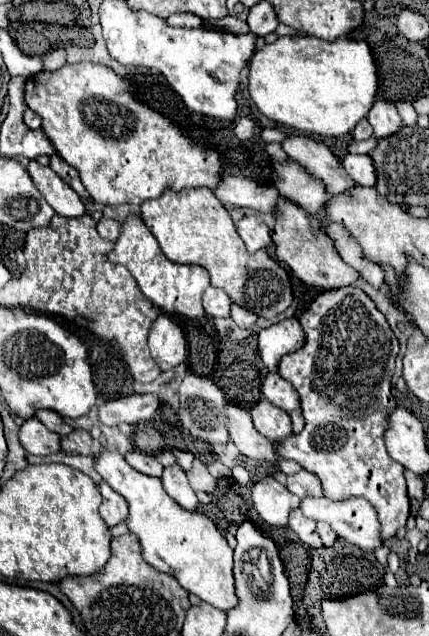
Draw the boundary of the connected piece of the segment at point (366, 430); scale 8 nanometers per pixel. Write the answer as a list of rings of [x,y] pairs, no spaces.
[[[343,287],[343,289],[331,289],[331,291],[325,291],[321,293],[311,305],[309,309],[299,317],[299,323],[305,331],[305,345],[295,351],[295,353],[287,353],[281,357],[279,361],[279,369],[277,373],[287,379],[299,393],[301,397],[301,409],[303,409],[303,417],[305,417],[305,429],[297,435],[289,435],[289,439],[283,439],[275,451],[285,457],[285,459],[293,459],[297,463],[301,463],[303,469],[315,473],[319,479],[321,479],[321,487],[323,487],[323,495],[327,499],[333,499],[333,501],[343,501],[347,497],[365,497],[375,509],[377,509],[377,515],[379,515],[379,523],[381,523],[381,539],[387,541],[391,537],[395,537],[397,529],[405,527],[405,521],[409,517],[409,497],[407,497],[407,487],[405,487],[405,475],[403,475],[403,467],[393,461],[385,449],[385,431],[387,431],[387,425],[389,425],[389,415],[391,411],[397,407],[395,403],[395,397],[391,395],[391,375],[393,375],[393,369],[395,369],[395,357],[399,353],[399,343],[397,343],[397,337],[395,333],[391,331],[389,323],[385,321],[383,313],[375,307],[375,303],[369,299],[369,295],[365,291],[361,291],[359,287]]]

